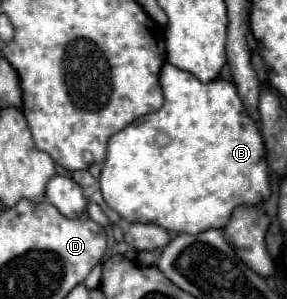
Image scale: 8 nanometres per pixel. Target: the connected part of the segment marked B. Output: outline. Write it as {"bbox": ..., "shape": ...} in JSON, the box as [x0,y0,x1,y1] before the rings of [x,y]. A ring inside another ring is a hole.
{"bbox":[99,75,271,234],"shape":[[[165,75],[159,76],[159,84],[161,84],[163,94],[165,94],[165,104],[157,112],[151,112],[151,114],[131,122],[121,132],[113,134],[111,140],[109,140],[107,158],[105,158],[101,176],[99,176],[101,194],[103,194],[105,204],[109,208],[113,208],[127,222],[151,222],[151,224],[163,226],[165,230],[185,232],[185,234],[199,234],[199,232],[209,230],[209,228],[225,228],[225,224],[229,222],[229,216],[235,210],[235,206],[263,204],[269,198],[271,188],[269,188],[269,172],[267,172],[267,162],[265,162],[265,144],[263,144],[263,138],[261,138],[261,132],[259,132],[257,124],[249,116],[216,116],[210,113],[195,99],[180,91]]]}

